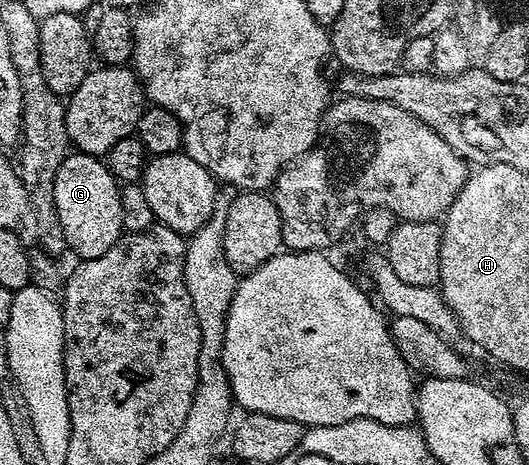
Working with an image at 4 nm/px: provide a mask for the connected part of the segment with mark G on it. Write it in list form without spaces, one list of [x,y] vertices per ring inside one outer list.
[[[76,151],[63,157],[55,179],[55,209],[67,248],[75,251],[80,261],[101,258],[118,242],[123,232],[120,191],[120,185],[98,155]]]

